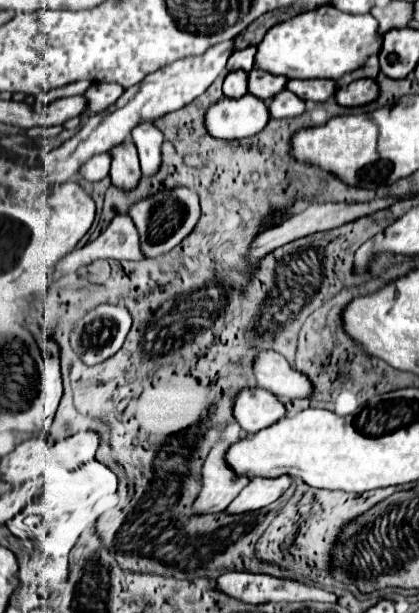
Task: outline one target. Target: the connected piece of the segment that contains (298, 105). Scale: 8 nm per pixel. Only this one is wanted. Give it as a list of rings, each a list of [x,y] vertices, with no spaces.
[[[283,89],[271,99],[267,109],[273,119],[285,119],[285,117],[301,115],[305,109],[305,103],[299,97],[295,97],[295,93],[289,93],[287,89]]]

